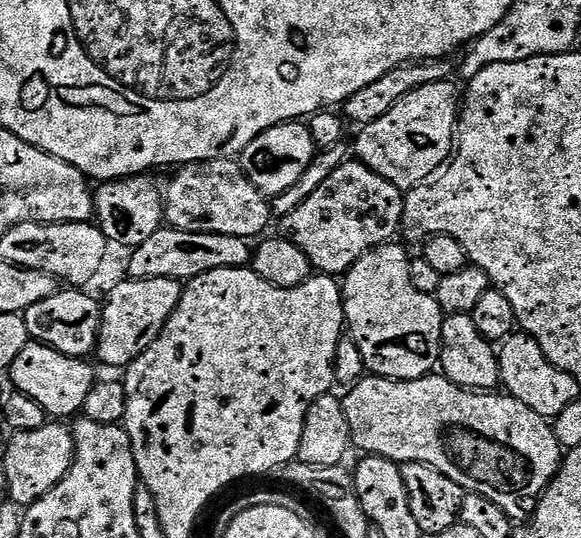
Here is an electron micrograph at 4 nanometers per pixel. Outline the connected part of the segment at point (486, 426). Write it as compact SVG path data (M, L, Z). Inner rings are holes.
M368 374L363 380L351 385L345 392L348 393L343 393L342 399L346 410L346 422L350 422L353 445L357 449L360 447L361 453L381 456L387 460L393 460L395 464L399 465L422 462L426 466L446 474L446 478L450 478L459 488L463 488L465 493L476 492L479 496L490 498L490 502L497 504L514 522L527 521L534 515L540 497L544 495L545 490L548 489L548 484L560 470L562 449L556 437L555 427L545 417L538 415L534 410L530 410L530 406L526 406L520 400L515 400L513 396L509 396L503 391L462 388L443 374L429 374L417 380L391 380L385 376Z

